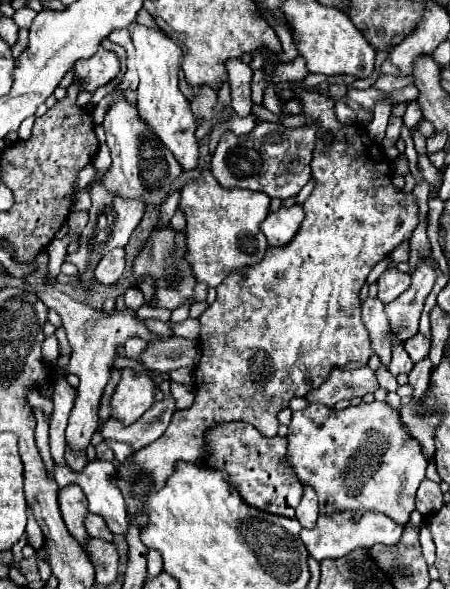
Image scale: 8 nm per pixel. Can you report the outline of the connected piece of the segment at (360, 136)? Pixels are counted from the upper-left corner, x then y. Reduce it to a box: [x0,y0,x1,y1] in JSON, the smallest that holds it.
[117,89,419,489]

